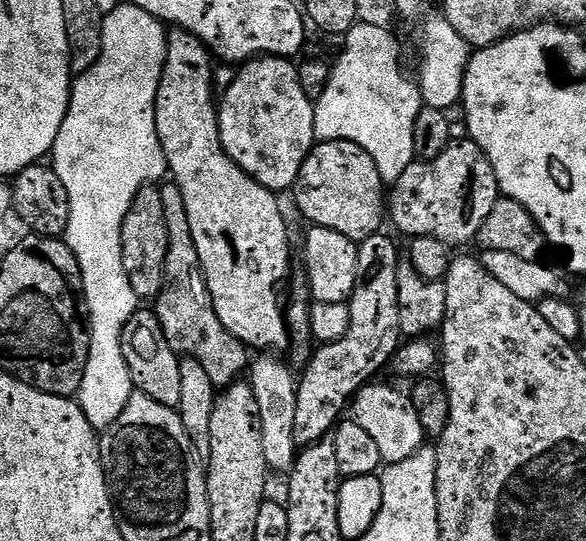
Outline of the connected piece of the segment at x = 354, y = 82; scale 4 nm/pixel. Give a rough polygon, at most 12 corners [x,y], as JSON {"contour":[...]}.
{"contour":[[358,23],[313,107],[389,187],[415,160],[420,84],[392,28]]}

